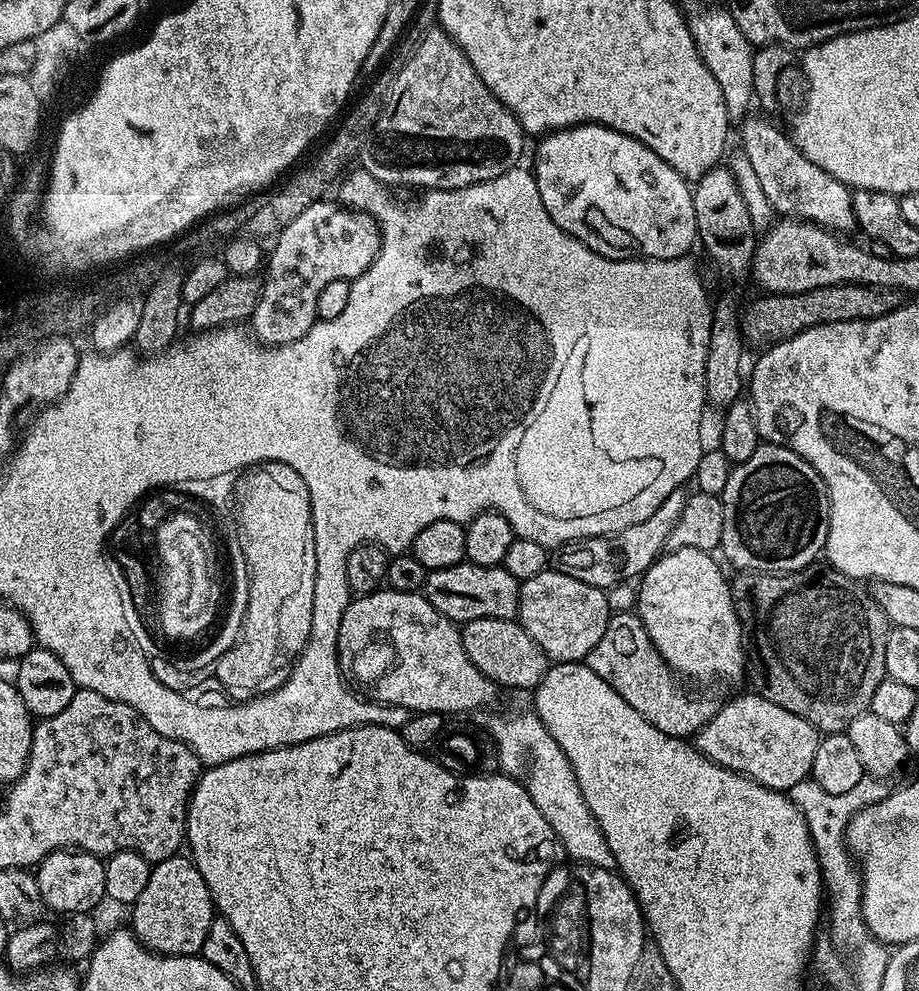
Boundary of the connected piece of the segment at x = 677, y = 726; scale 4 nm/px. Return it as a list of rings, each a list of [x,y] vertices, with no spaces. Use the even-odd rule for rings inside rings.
[[[629,612],[609,615],[606,634],[602,634],[598,646],[594,646],[588,655],[588,668],[594,670],[594,674],[606,682],[606,686],[618,690],[618,694],[622,694],[622,698],[626,698],[626,702],[630,702],[630,706],[634,706],[634,710],[638,710],[638,714],[650,722],[650,726],[658,726],[662,734],[695,737],[702,726],[714,718],[721,701],[711,700],[708,696],[688,697],[687,690],[683,688],[685,685],[650,642],[650,634],[646,634],[639,615]]]

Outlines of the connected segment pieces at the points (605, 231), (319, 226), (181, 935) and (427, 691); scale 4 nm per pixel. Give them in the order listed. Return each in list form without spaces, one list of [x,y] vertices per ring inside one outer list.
[[[579,124],[561,132],[549,132],[536,148],[534,175],[546,214],[578,242],[611,260],[669,260],[687,256],[697,243],[696,215],[689,181],[674,170],[650,146],[610,130],[601,124]]]
[[[332,198],[306,206],[275,237],[272,252],[270,248],[267,253],[258,306],[250,321],[251,335],[265,346],[290,344],[305,336],[318,320],[318,294],[330,282],[357,280],[380,253],[381,239],[380,225],[367,212],[358,212]]]
[[[184,854],[157,860],[152,864],[150,879],[142,894],[130,906],[132,924],[130,931],[136,939],[161,956],[195,956],[203,953],[206,930],[214,919],[214,905],[210,890],[198,874],[196,863]]]
[[[384,586],[375,592],[360,594],[353,598],[346,606],[346,614],[342,614],[342,626],[338,626],[338,662],[345,680],[357,693],[363,694],[367,699],[377,704],[393,704],[399,708],[407,708],[412,714],[418,712],[443,712],[445,714],[476,712],[479,708],[494,703],[496,692],[498,693],[496,683],[490,678],[486,678],[486,674],[482,674],[482,670],[478,670],[478,666],[474,666],[474,662],[470,662],[466,650],[462,647],[460,628],[453,621],[447,620],[441,612],[434,610],[434,606],[430,606],[430,602],[419,591],[399,592],[394,588]]]

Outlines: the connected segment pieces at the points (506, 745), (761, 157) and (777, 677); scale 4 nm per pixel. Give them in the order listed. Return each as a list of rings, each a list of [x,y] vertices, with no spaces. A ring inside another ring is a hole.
[[[536,711],[492,716],[488,720],[488,728],[487,731],[494,734],[497,749],[502,750],[503,771],[513,780],[520,781],[530,798],[534,798],[538,814],[550,822],[550,830],[554,830],[563,855],[565,852],[573,856],[580,866],[589,864],[615,869],[614,854],[610,854],[610,846],[606,846],[606,838],[594,814],[590,814],[590,806],[586,806],[582,790],[578,790],[578,778],[574,778],[570,758],[566,758],[566,754],[562,754],[562,746],[550,738],[550,730],[542,726],[542,718],[538,718]]]
[[[755,114],[749,115],[739,128],[740,144],[744,147],[741,148],[742,155],[750,160],[751,167],[758,174],[759,185],[762,186],[773,213],[793,220],[806,220],[809,224],[816,224],[837,234],[857,231],[852,205],[853,189],[838,182],[838,178],[826,174],[822,166],[814,166],[814,162],[810,162],[810,158],[806,158],[802,150],[798,150],[785,129],[783,132],[770,121]]]
[[[809,566],[799,568],[796,572],[746,572],[743,570],[731,577],[732,601],[736,607],[736,613],[740,615],[740,623],[744,625],[744,631],[750,637],[750,643],[746,648],[746,680],[753,684],[753,689],[758,690],[759,695],[765,696],[774,706],[782,706],[782,710],[790,710],[790,714],[798,714],[810,726],[814,726],[821,734],[844,732],[854,718],[869,711],[874,698],[874,690],[886,678],[886,638],[890,631],[890,625],[886,614],[872,601],[869,589],[861,586],[857,581],[851,580],[846,574],[842,574],[837,568],[831,566]]]

